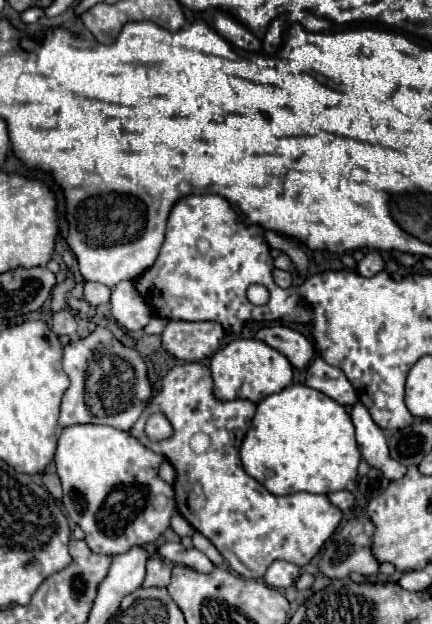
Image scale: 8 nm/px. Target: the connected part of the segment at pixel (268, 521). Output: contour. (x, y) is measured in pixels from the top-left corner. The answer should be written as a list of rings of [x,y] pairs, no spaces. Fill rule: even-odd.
[[[186,362],[168,371],[162,381],[162,391],[148,403],[146,411],[130,429],[142,445],[162,453],[176,469],[178,477],[174,491],[180,515],[216,545],[238,575],[248,579],[260,579],[276,559],[306,565],[336,531],[342,519],[342,511],[336,509],[326,495],[294,493],[274,497],[242,469],[240,445],[254,413],[256,405],[252,401],[220,401],[214,395],[210,369],[200,362]],[[154,413],[162,413],[170,421],[174,429],[172,437],[162,441],[148,439],[144,425]],[[203,433],[210,435],[212,445]]]

